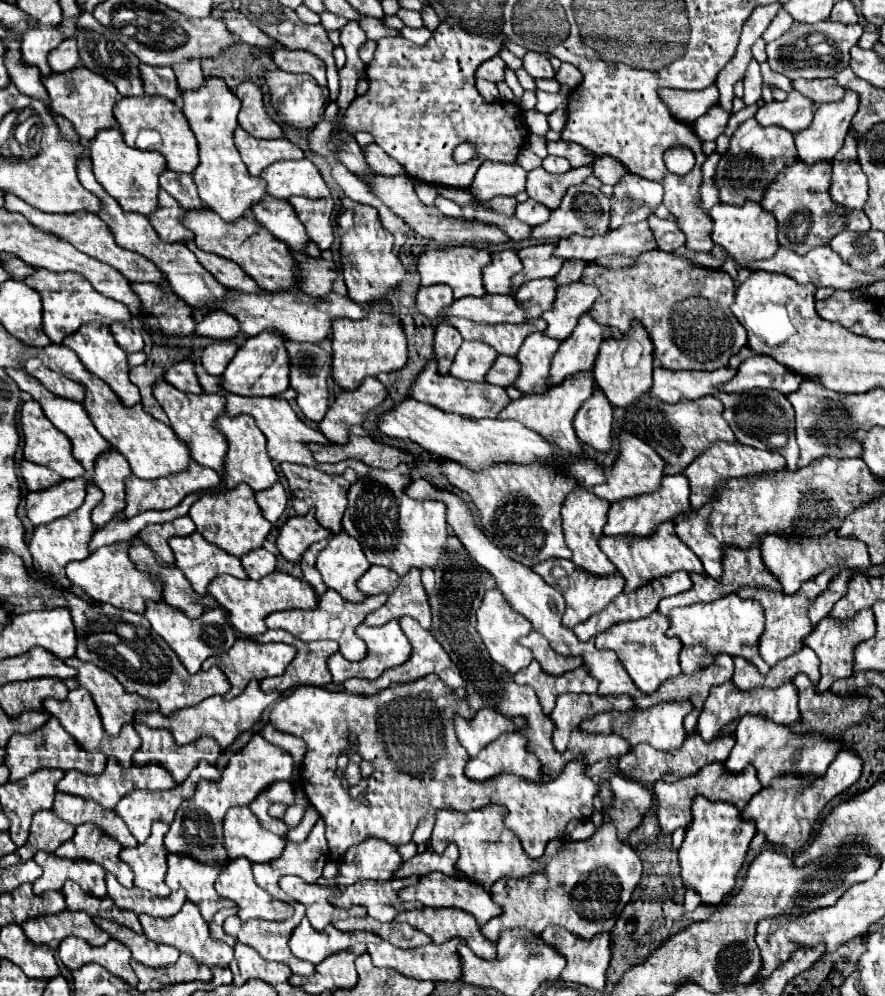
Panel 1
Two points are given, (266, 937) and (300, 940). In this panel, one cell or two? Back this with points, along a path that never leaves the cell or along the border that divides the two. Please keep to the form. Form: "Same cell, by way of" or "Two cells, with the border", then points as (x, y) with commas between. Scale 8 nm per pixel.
Two cells, with the border (292, 934), (288, 942), (291, 953), (297, 959), (311, 963)

